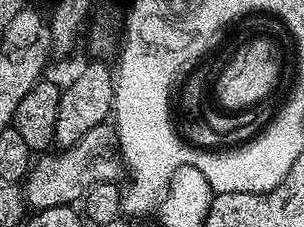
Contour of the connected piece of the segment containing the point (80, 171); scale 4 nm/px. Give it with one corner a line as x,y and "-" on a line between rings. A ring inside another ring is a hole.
106,121
87,129
75,145
45,153
41,160
30,166
29,174
23,180
26,204
37,211
65,209
77,198
79,200
89,188
97,183
120,180
123,175
123,160
117,147
117,129
112,122
-
53,154
54,155
49,155

